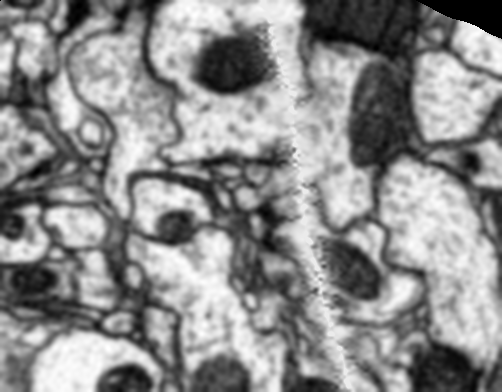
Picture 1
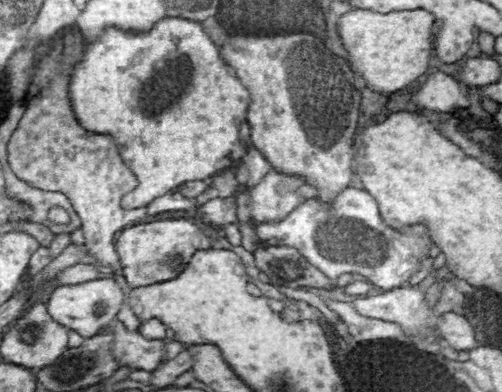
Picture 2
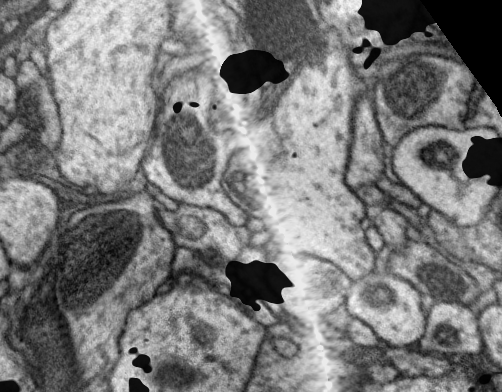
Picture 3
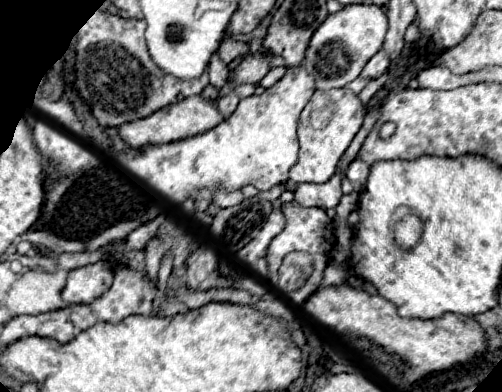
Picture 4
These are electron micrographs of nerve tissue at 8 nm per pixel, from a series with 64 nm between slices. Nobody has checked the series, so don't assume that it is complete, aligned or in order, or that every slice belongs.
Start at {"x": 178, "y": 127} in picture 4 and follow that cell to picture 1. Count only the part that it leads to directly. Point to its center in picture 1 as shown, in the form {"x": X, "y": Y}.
{"x": 160, "y": 326}

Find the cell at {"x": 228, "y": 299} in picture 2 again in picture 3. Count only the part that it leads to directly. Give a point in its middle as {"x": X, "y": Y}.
{"x": 318, "y": 213}

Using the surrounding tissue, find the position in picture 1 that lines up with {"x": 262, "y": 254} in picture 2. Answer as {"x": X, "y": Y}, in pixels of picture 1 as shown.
{"x": 260, "y": 254}

